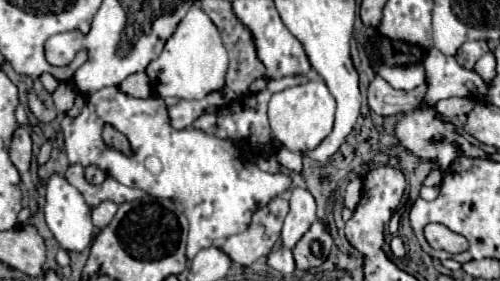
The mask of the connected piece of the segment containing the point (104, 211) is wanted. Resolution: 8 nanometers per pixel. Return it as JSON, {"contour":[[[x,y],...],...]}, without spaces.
{"contour":[[[111,200],[101,202],[99,206],[93,208],[93,224],[95,224],[97,228],[105,228],[105,226],[113,220],[115,212],[117,212],[117,204],[113,204]]]}

